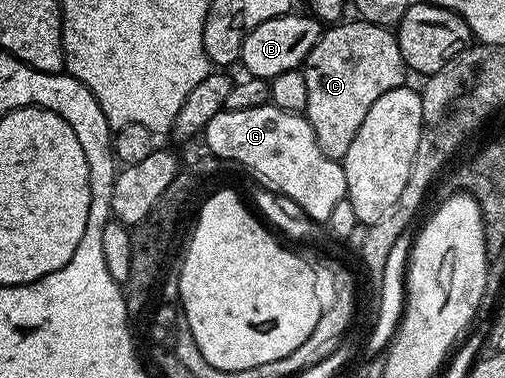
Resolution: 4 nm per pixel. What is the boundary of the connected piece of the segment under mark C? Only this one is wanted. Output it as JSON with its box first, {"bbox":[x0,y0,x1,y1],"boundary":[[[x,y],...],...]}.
{"bbox":[303,20,407,160],"boundary":[[[360,20],[330,25],[306,56],[303,73],[307,80],[307,108],[303,113],[315,132],[315,140],[319,140],[319,148],[323,148],[328,158],[338,160],[344,159],[347,148],[351,148],[351,140],[355,140],[359,124],[363,124],[367,112],[371,112],[371,104],[375,104],[383,92],[391,92],[407,82],[407,67],[403,52],[399,52],[396,33],[388,26],[376,26]]]}

